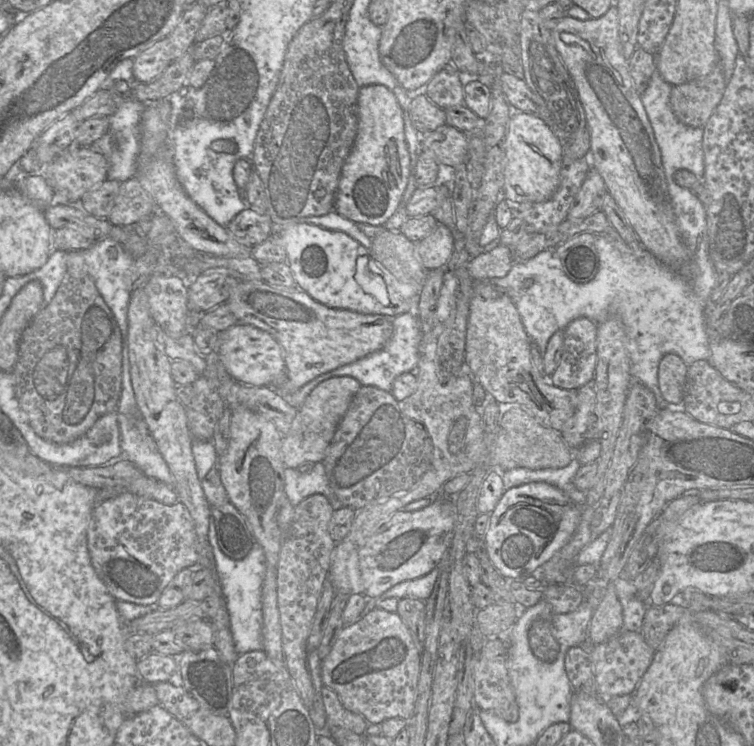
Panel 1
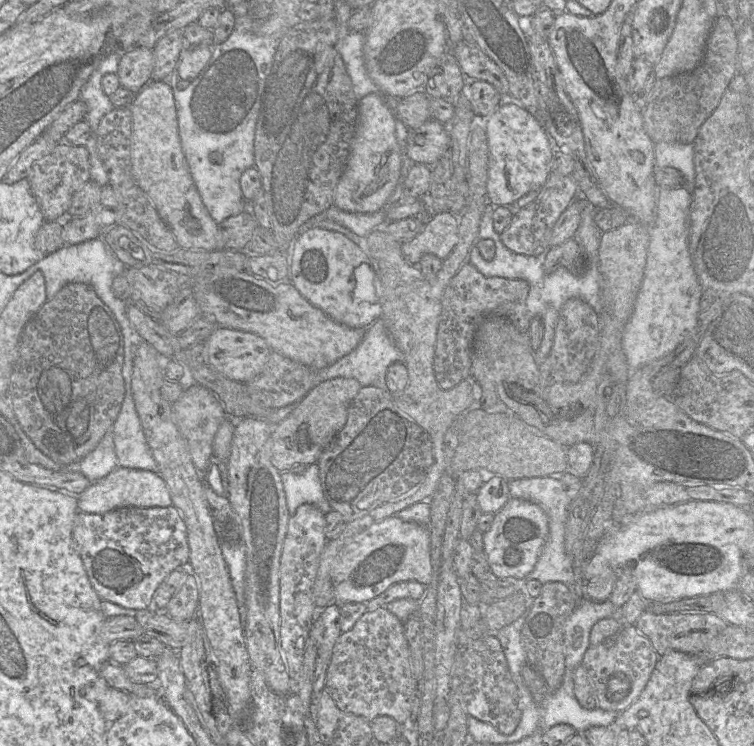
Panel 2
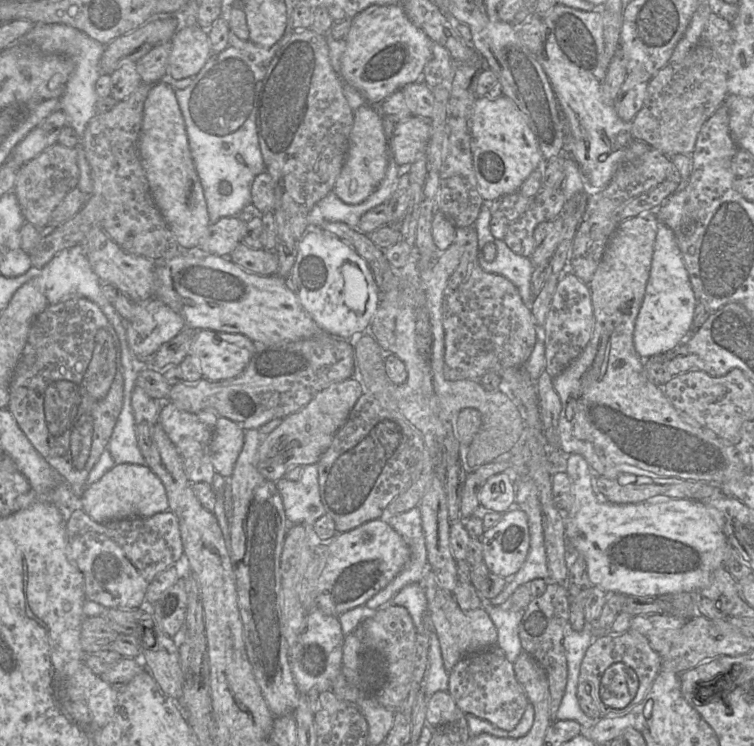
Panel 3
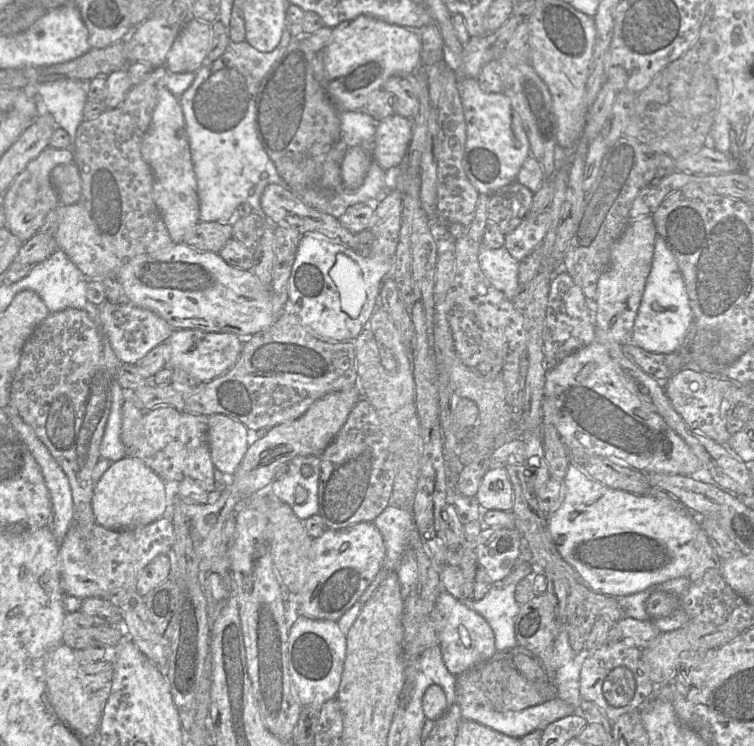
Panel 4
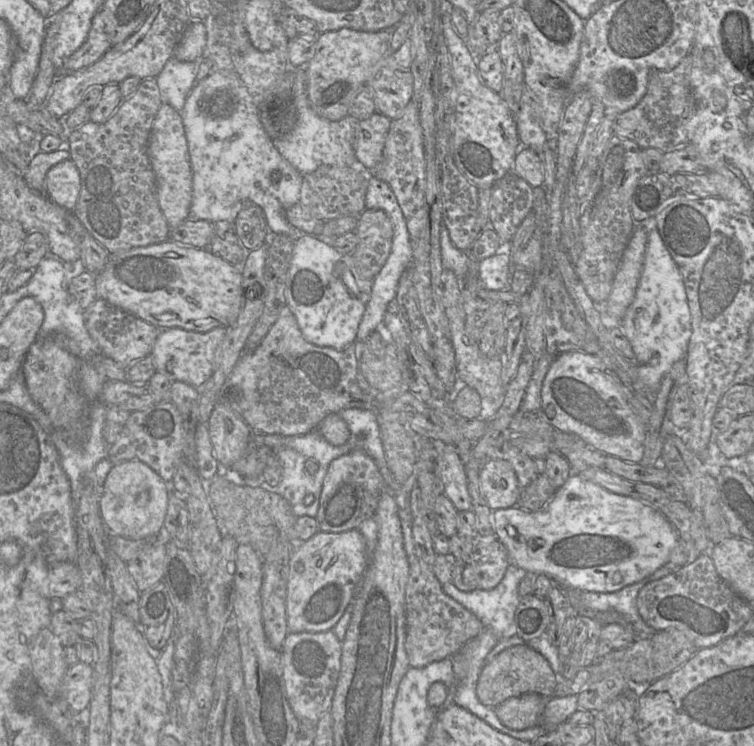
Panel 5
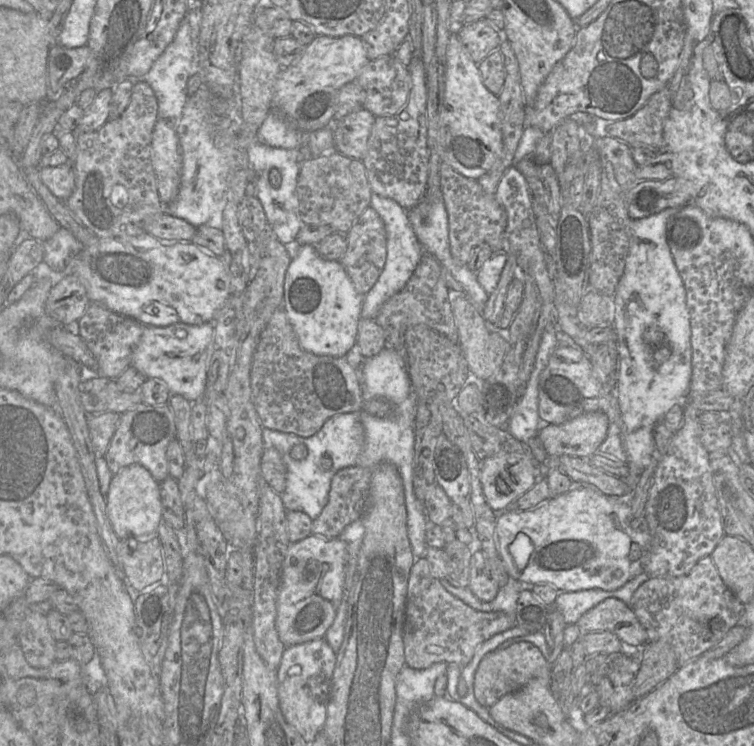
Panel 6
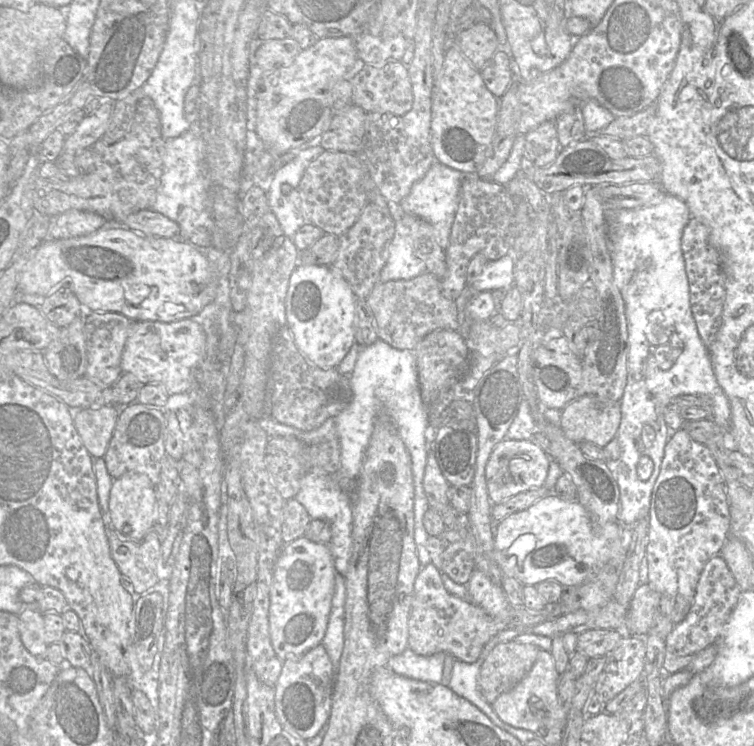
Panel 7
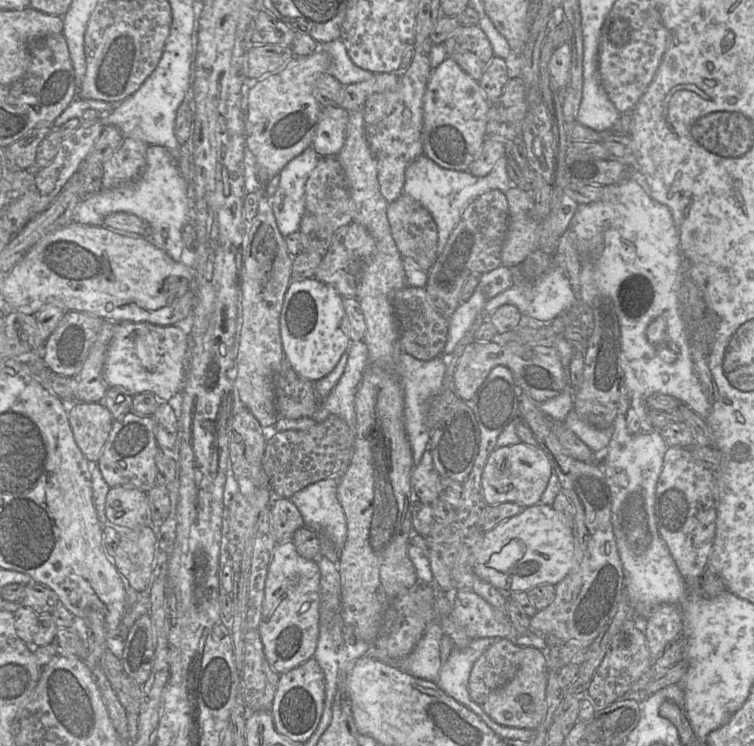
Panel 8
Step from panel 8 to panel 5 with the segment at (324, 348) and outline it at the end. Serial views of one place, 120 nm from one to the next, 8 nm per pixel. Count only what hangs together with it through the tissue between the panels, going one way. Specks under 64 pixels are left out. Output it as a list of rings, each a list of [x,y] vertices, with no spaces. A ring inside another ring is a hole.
[[[304,235],[295,240],[286,280],[286,306],[293,313],[307,342],[342,350],[356,342],[373,280],[358,274],[351,255],[338,252],[316,236]]]

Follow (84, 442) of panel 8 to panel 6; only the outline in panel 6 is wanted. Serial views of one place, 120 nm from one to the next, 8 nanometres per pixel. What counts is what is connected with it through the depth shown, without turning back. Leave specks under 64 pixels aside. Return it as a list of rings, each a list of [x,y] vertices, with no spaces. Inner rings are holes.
[[[116,412],[87,414],[87,425],[96,457],[103,457],[120,420]]]

